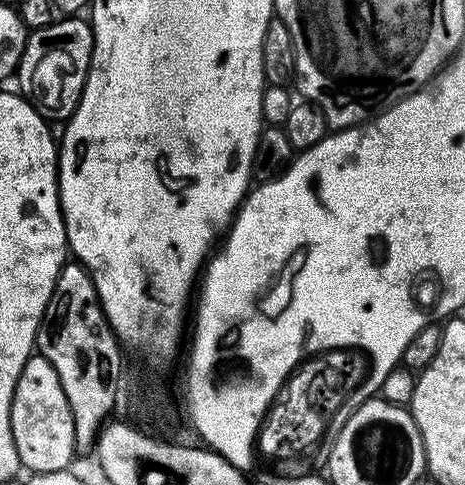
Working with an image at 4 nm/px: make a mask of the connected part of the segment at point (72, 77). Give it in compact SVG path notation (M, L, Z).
M63 16L45 28L28 33L17 71L17 90L48 123L63 124L73 116L83 95L94 43L91 23L83 16Z

